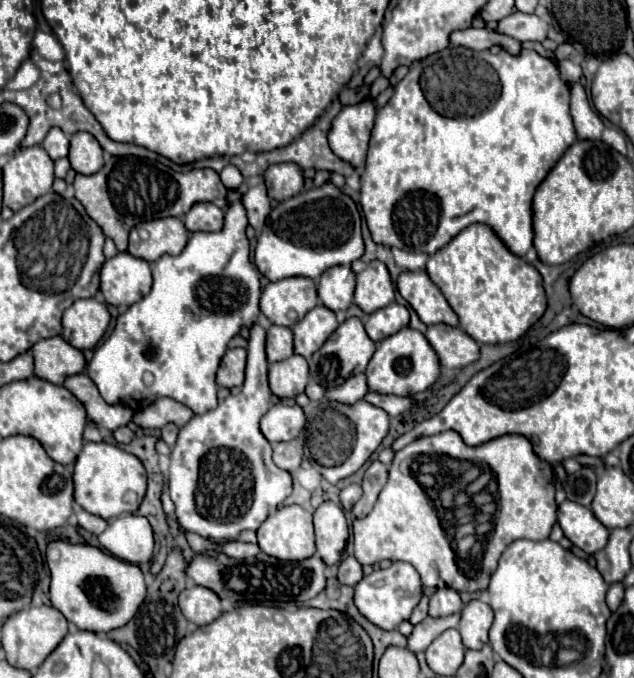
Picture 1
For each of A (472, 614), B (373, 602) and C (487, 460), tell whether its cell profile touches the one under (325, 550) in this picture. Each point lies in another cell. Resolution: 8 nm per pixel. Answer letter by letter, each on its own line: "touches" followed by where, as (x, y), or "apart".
A: apart
B: apart
C: touches (350, 531)

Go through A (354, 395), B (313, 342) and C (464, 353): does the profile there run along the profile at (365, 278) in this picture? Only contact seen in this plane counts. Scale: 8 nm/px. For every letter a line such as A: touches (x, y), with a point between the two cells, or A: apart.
A: apart
B: apart
C: apart

